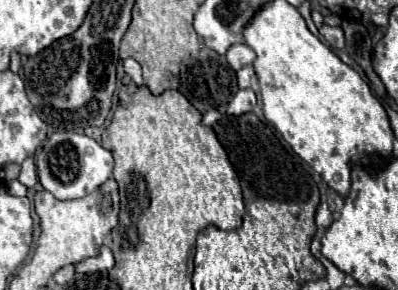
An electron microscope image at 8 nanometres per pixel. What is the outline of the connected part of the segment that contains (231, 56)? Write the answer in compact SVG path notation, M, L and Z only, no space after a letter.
M233 45L233 47L227 51L225 57L227 57L229 65L231 65L235 71L239 71L241 67L251 65L257 55L255 55L255 51L253 51L249 45Z

